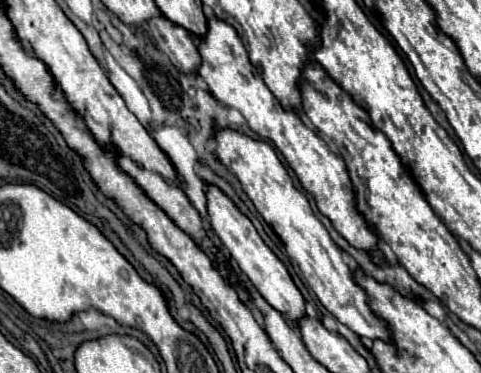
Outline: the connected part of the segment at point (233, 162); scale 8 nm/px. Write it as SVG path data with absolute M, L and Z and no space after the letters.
M230 128L214 130L212 140L216 142L216 158L228 168L228 172L232 172L238 178L242 190L252 200L260 216L280 236L288 256L300 266L306 282L310 284L322 306L328 312L332 312L338 318L338 322L346 324L358 336L366 336L372 340L392 340L390 328L382 320L378 320L370 310L364 290L352 280L352 272L342 260L340 248L334 244L324 224L314 216L306 196L294 188L292 178L278 160L274 148L264 140L254 140Z

